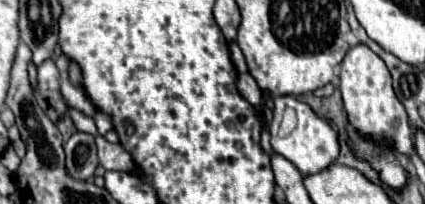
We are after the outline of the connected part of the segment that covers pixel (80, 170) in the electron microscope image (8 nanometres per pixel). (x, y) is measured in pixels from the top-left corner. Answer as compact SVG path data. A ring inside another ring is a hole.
M74 132L66 142L64 150L66 150L66 168L70 176L80 180L88 180L94 176L94 170L98 166L98 156L92 134Z

